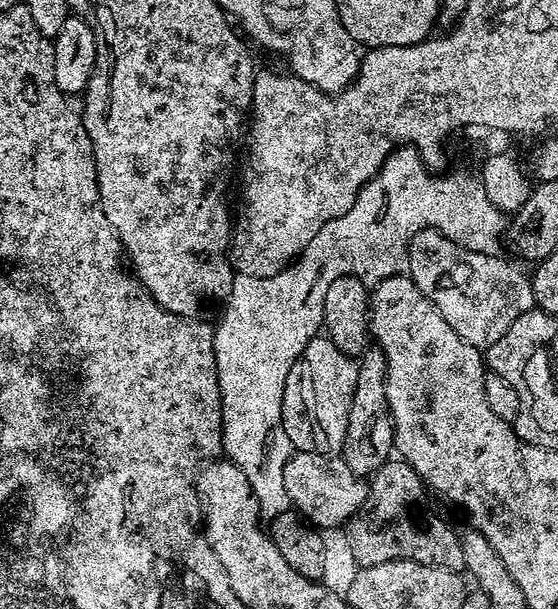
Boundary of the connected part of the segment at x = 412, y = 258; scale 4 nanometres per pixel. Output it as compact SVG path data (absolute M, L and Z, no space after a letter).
M422 231L413 237L407 250L407 271L422 295L449 322L449 327L467 344L482 351L499 341L521 314L535 307L535 294L526 270L523 272L521 268L506 263L499 255L486 255L465 249L446 239L440 231Z

